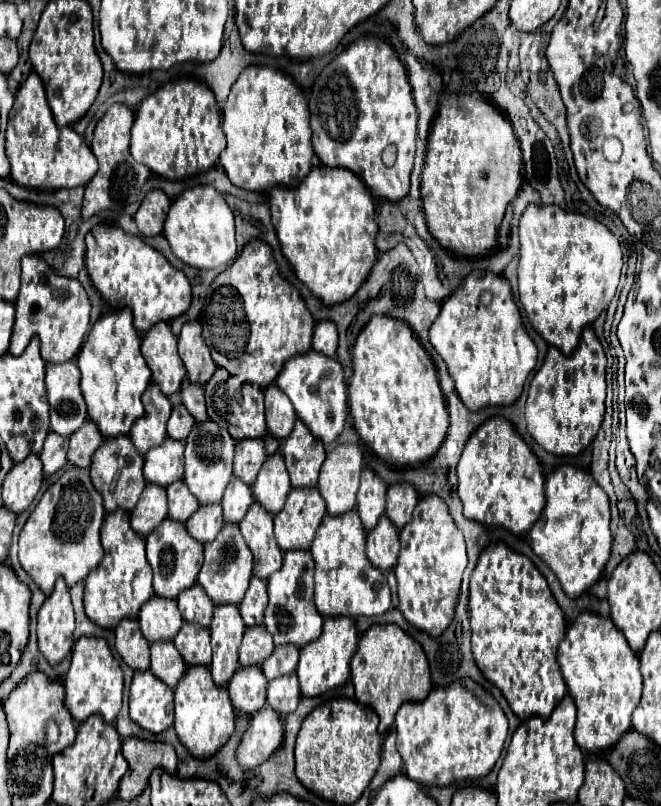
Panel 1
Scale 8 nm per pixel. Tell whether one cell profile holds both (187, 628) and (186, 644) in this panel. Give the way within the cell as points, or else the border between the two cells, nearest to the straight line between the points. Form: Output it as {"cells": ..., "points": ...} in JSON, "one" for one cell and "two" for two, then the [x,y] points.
{"cells":"one","points":[[189,641]]}

